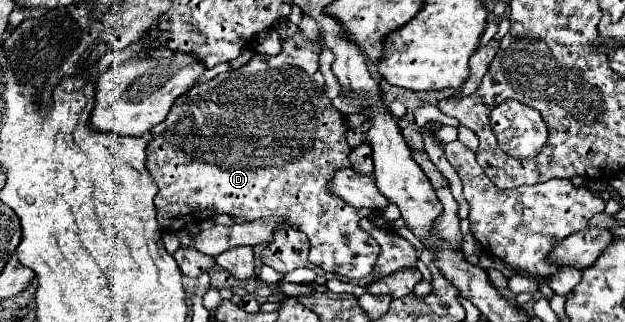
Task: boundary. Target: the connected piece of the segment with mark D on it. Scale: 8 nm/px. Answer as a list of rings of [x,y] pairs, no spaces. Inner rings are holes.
[[[299,31],[293,37],[287,37],[287,39],[281,41],[281,53],[279,55],[267,57],[267,55],[257,53],[241,69],[231,69],[227,73],[217,75],[215,79],[211,79],[207,83],[197,83],[195,87],[191,87],[189,91],[179,95],[179,99],[173,103],[167,119],[163,123],[155,125],[155,129],[151,129],[153,139],[149,141],[149,147],[147,147],[147,171],[153,175],[153,179],[159,187],[159,193],[155,195],[155,207],[157,207],[157,223],[159,223],[161,231],[165,231],[165,233],[181,231],[181,229],[189,227],[191,223],[201,223],[201,221],[209,219],[209,213],[213,213],[213,215],[225,213],[225,215],[231,215],[231,217],[245,217],[247,221],[261,219],[261,217],[283,217],[287,223],[301,229],[309,237],[309,243],[311,243],[309,261],[313,265],[321,267],[327,273],[343,275],[343,277],[349,277],[349,279],[361,279],[361,277],[367,277],[371,273],[371,269],[377,261],[377,255],[379,255],[379,243],[375,243],[375,239],[369,233],[359,229],[359,219],[371,215],[372,211],[367,208],[351,207],[351,205],[343,203],[343,199],[339,199],[339,197],[331,195],[331,191],[327,191],[327,183],[331,181],[331,175],[335,175],[335,171],[339,167],[349,167],[347,157],[349,157],[351,147],[349,147],[347,137],[345,137],[345,133],[349,129],[345,119],[333,107],[331,99],[327,99],[323,95],[325,79],[319,71],[319,55],[321,55],[323,49],[325,49],[323,43],[309,41]]]

